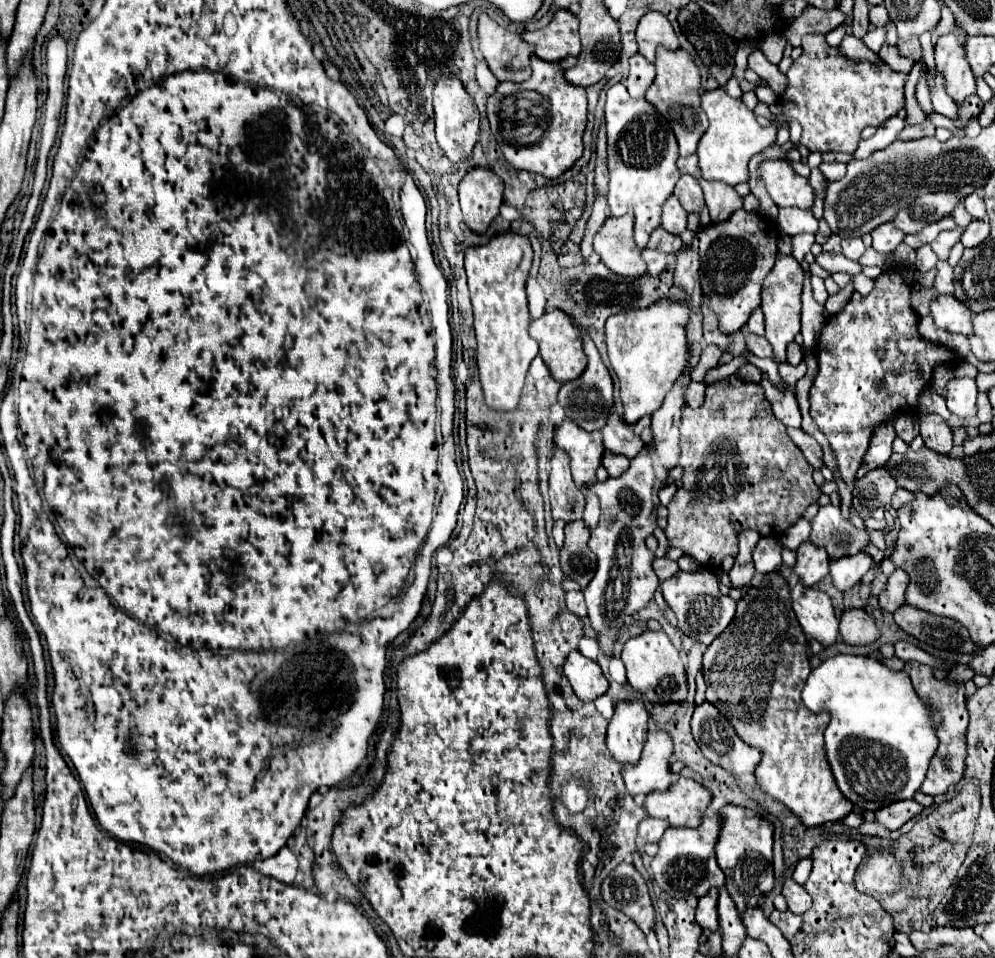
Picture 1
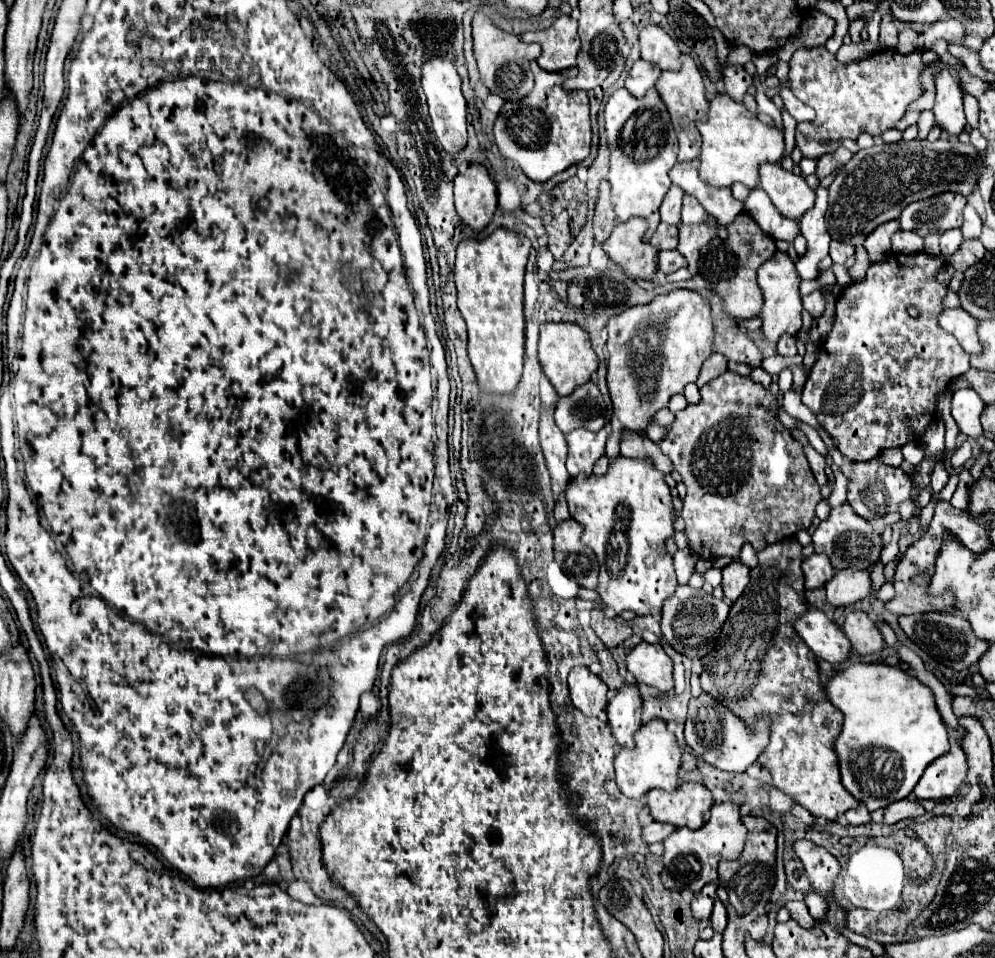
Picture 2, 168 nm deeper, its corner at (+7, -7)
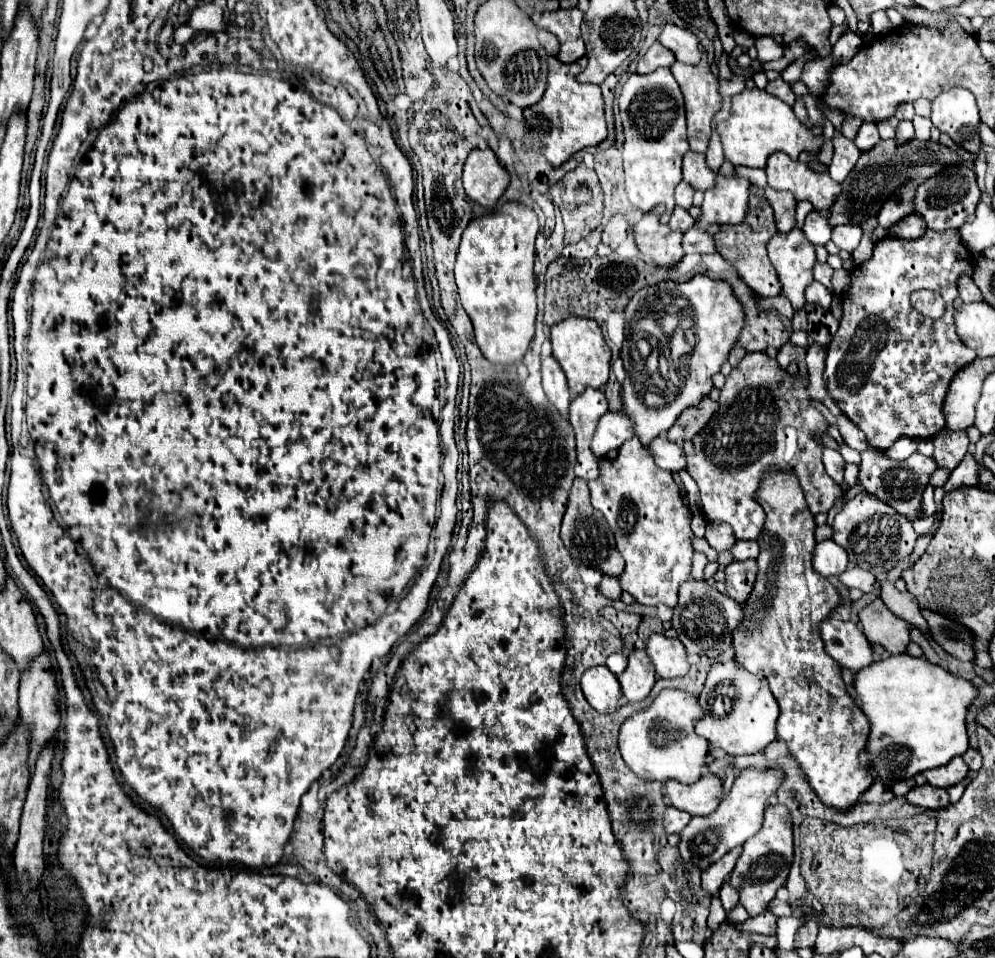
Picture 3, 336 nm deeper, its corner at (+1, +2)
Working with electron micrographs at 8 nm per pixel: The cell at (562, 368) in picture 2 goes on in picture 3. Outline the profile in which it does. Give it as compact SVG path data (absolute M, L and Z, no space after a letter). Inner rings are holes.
M569 317L565 321L559 321L551 327L551 343L553 343L553 357L561 363L571 391L583 393L587 387L601 389L607 383L611 351L603 339L597 321L583 317Z

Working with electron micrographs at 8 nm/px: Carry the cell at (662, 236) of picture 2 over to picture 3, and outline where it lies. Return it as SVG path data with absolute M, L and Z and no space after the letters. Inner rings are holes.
M675 207L673 217L669 221L671 229L679 229L679 231L689 231L695 225L695 219L689 215L689 211L685 211L683 207Z

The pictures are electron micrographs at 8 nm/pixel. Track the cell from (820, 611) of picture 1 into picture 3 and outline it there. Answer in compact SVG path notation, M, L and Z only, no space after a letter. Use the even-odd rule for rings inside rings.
M831 617L821 625L821 637L825 641L825 651L851 673L859 673L861 669L873 663L873 649L867 637L857 629L851 621L839 621Z

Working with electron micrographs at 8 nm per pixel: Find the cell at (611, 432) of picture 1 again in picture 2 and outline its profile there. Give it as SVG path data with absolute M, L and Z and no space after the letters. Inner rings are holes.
M625 430L619 446L621 446L621 456L625 456L625 458L645 458L645 456L649 456L657 464L657 468L661 468L661 472L669 474L673 470L671 460L663 456L659 444L651 442L647 436L643 436L639 432Z

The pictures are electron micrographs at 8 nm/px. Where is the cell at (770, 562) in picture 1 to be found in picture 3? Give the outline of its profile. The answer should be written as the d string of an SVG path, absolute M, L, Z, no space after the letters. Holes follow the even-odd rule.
M737 541L735 545L733 545L733 549L731 549L731 553L733 553L733 559L735 561L747 561L747 559L757 559L757 555L759 555L759 545L757 545L757 541Z

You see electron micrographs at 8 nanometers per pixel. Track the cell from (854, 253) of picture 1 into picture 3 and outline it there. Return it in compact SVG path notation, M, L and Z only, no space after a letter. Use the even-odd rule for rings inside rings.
M837 225L837 227L833 227L831 241L839 249L851 253L853 249L857 249L857 245L861 241L861 235L863 235L863 231L861 231L859 225Z

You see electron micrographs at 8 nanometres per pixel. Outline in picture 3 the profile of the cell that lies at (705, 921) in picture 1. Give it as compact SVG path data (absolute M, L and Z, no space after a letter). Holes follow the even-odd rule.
M735 847L731 849L727 855L723 855L723 859L719 859L717 863L709 865L705 871L703 871L703 889L709 891L711 895L717 895L719 887L723 885L723 881L729 877L729 873L733 871L739 855L741 855L743 847Z

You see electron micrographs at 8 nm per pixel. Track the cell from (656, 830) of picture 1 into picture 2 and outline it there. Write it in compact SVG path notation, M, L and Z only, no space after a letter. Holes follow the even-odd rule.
M651 822L649 826L643 828L643 840L647 844L655 844L655 842L663 842L665 836L669 836L673 832L671 824L661 824L661 822Z

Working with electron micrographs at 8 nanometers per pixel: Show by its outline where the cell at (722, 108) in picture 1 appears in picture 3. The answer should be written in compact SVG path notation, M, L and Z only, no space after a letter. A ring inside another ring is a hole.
M743 89L739 95L733 97L731 117L717 125L725 159L733 165L745 167L759 167L763 169L767 157L775 151L787 153L791 159L797 159L803 151L817 153L823 145L823 135L813 135L793 113L793 109L783 103L779 97L769 95L765 89Z

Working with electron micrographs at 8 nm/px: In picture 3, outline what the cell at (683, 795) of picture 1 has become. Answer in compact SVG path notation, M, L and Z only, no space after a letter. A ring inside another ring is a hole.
M707 773L693 785L685 785L679 781L665 783L669 803L691 815L713 813L721 803L721 793L723 793L721 787L723 787L723 781L713 773Z

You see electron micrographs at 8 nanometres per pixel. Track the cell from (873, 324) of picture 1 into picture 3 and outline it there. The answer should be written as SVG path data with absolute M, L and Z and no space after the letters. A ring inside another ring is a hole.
M927 229L919 239L885 237L875 243L871 259L851 271L851 287L843 295L843 321L827 347L827 367L823 377L829 395L865 433L871 447L889 449L901 435L931 439L945 427L943 401L951 379L961 367L975 359L975 351L965 347L957 337L953 321L953 301L959 295L957 281L963 275L973 275L973 257L961 243L959 229L947 229L943 233ZM917 289L937 291L945 299L947 309L941 319L929 319L913 309L909 297ZM895 411L899 411L901 419L895 419Z

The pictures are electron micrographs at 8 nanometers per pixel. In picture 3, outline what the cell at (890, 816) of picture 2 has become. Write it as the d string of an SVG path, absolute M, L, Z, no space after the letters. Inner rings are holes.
M929 783L921 785L921 787L913 787L909 793L907 793L907 799L919 807L925 807L925 809L941 809L941 807L949 807L951 801L949 801L949 793L945 789L939 789L939 787L931 787Z

